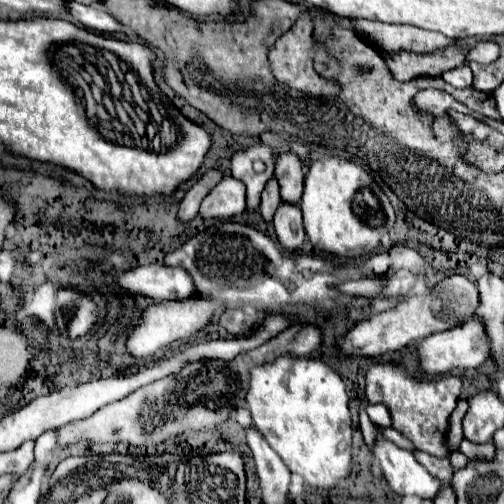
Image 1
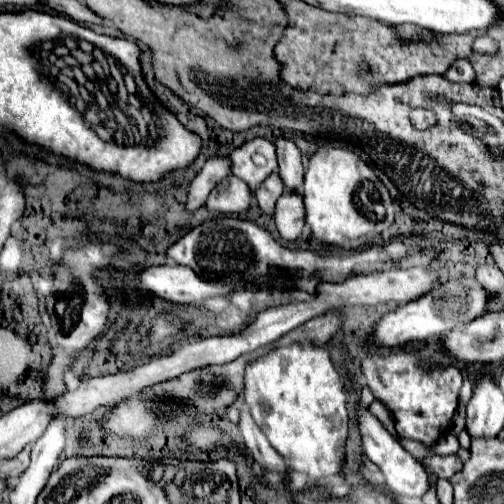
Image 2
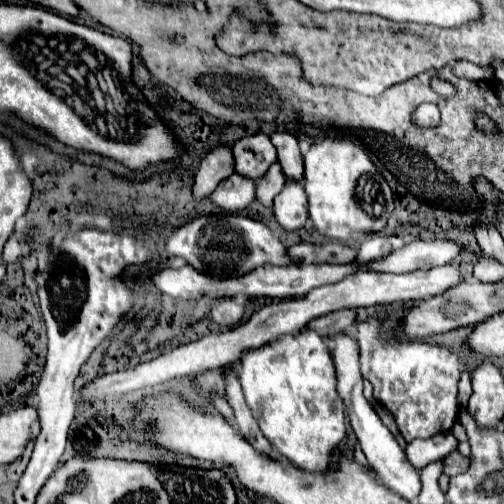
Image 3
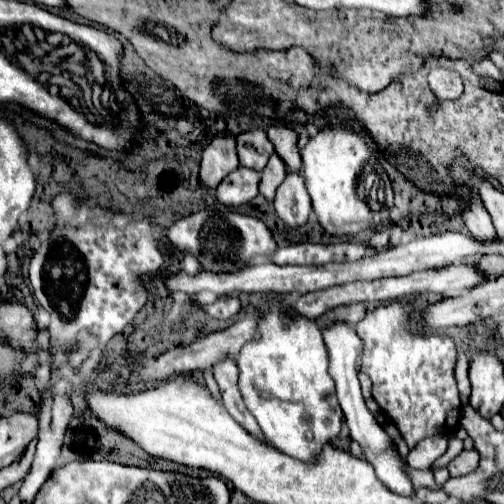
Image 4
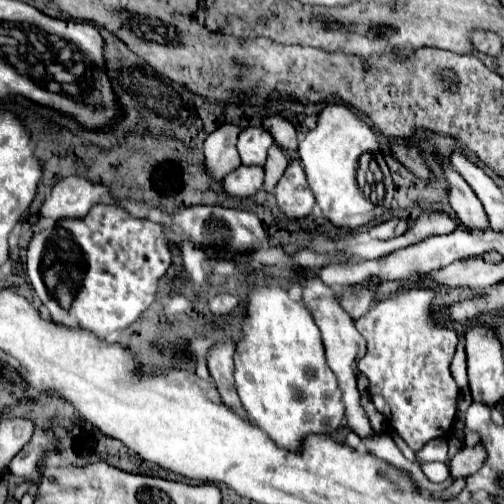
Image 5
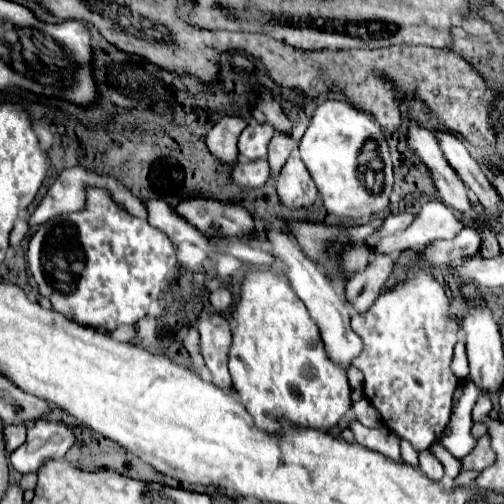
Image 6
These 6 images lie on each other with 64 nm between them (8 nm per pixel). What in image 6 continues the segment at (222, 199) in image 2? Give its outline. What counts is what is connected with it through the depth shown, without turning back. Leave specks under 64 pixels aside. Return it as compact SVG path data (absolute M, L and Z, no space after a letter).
M256 160L256 162L238 162L230 178L238 188L260 188L266 184L268 174L270 174L268 162Z

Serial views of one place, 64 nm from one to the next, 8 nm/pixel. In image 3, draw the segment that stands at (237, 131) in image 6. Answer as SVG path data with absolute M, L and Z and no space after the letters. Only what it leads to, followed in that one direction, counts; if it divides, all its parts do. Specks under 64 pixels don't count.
M228 146L210 150L194 176L194 186L192 186L194 200L208 198L210 192L232 172L234 172L234 158L232 158L232 150Z

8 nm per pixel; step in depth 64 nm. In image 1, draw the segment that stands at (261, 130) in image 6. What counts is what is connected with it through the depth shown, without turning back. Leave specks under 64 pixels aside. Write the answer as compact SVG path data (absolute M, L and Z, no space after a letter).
M250 146L232 156L232 176L246 184L246 210L258 210L264 184L274 174L274 158L268 146Z

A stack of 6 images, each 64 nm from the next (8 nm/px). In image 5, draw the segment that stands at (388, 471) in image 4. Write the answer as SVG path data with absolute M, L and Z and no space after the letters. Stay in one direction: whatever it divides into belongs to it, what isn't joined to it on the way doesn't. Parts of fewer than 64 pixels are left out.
M306 270L304 272L304 278L302 278L302 298L304 298L304 304L310 308L312 316L314 316L314 322L316 326L320 328L322 332L322 340L324 340L324 348L326 348L326 360L328 360L328 366L330 370L336 374L338 378L338 386L342 390L342 402L346 406L346 422L348 422L348 428L362 440L366 438L372 438L376 436L376 430L370 426L370 420L368 420L368 414L364 412L362 404L360 404L360 392L358 392L358 386L356 386L356 362L358 358L364 356L366 352L366 340L360 336L360 332L356 330L354 322L350 320L350 316L340 308L340 302L336 300L336 292L328 286L324 286L316 276L314 272Z

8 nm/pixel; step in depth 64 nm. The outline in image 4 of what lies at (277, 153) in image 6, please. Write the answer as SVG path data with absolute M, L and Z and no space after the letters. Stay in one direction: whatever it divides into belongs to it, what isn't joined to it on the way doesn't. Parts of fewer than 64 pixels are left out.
M274 154L268 162L268 166L264 168L262 172L262 180L260 180L260 194L272 202L274 200L274 194L276 194L276 188L280 186L280 182L284 182L284 176L286 176L286 166L282 162L282 158L278 154Z

